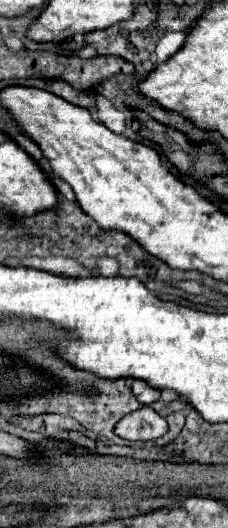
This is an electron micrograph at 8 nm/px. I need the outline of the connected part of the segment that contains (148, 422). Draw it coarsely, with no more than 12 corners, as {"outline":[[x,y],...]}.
{"outline":[[150,406],[126,414],[114,428],[126,440],[156,440],[166,420]]}

